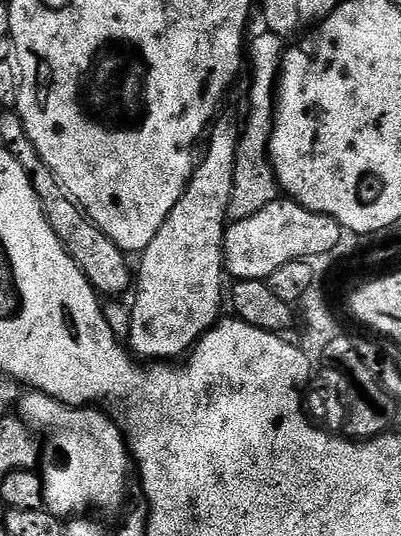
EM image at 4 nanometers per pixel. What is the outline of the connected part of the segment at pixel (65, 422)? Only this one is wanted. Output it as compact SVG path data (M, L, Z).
M35 391L25 394L18 401L19 420L33 431L45 429L53 447L60 449L60 458L53 465L45 464L42 469L44 502L48 512L61 519L92 511L88 509L114 512L128 493L130 466L128 443L119 425L109 414L96 407L64 405L53 397Z

